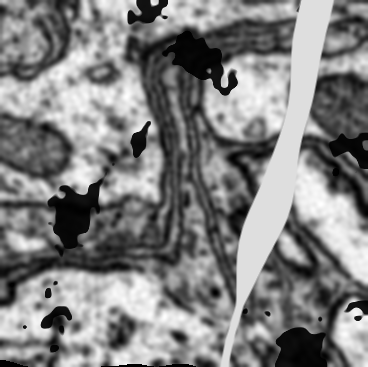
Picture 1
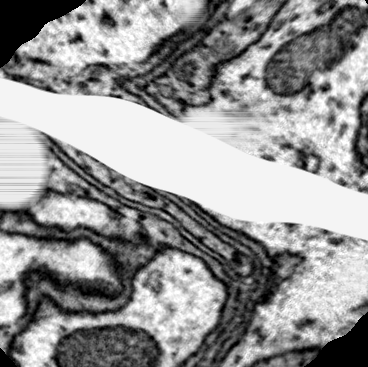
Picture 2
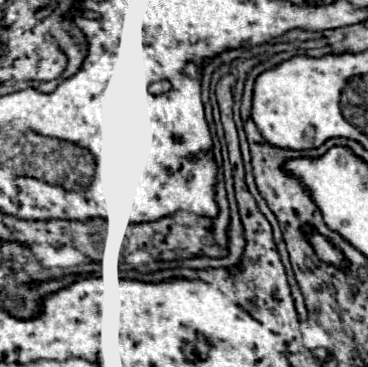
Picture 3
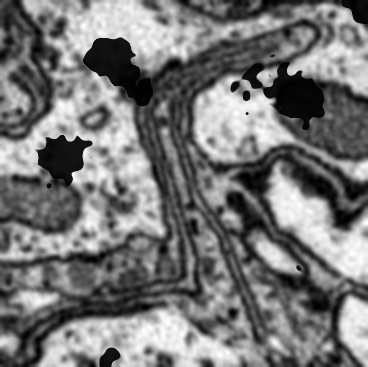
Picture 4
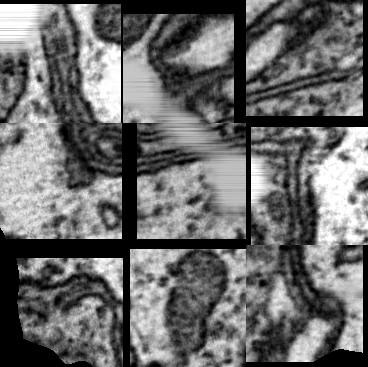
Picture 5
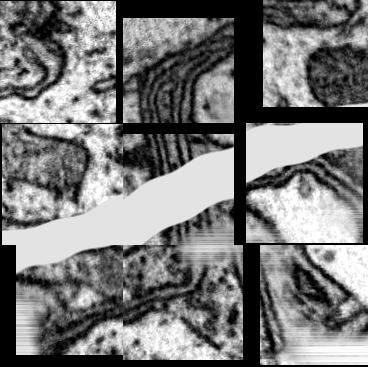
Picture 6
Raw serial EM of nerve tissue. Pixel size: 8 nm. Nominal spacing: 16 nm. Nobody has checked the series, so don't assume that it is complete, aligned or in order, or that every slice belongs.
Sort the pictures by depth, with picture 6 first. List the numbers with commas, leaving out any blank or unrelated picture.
6, 3, 1, 4, 5, 2

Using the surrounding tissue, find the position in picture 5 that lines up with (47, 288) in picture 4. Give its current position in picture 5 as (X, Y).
(267, 284)

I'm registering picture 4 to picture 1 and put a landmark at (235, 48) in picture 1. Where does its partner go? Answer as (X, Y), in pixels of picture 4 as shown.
(215, 70)

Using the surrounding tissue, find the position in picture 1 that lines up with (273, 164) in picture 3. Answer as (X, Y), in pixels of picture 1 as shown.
(217, 155)

